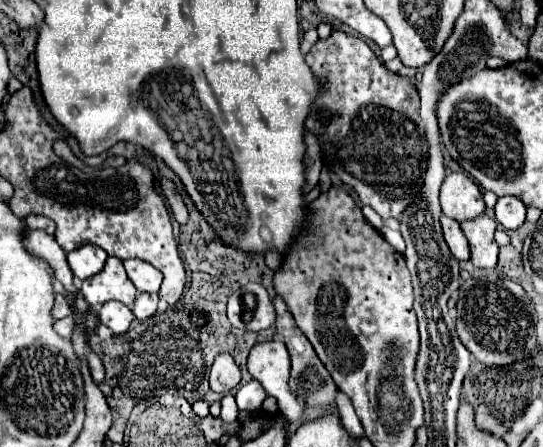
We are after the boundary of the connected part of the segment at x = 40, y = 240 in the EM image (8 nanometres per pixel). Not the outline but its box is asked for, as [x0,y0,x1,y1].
[24,229,76,305]

